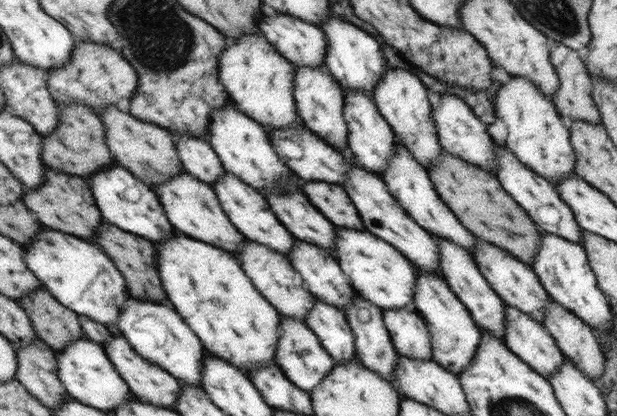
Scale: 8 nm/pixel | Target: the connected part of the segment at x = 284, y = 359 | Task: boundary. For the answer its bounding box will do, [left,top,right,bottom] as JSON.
[275,316,337,392]

